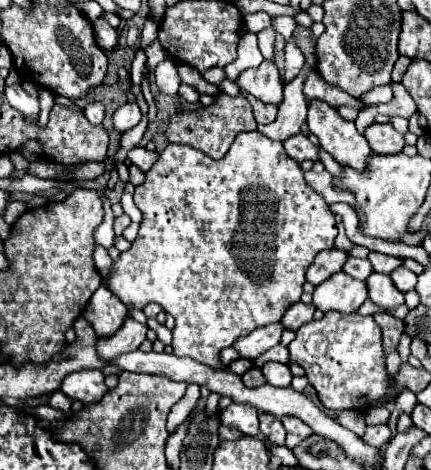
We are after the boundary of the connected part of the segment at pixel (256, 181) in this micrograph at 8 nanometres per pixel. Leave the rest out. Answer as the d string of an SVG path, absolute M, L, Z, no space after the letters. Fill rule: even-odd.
M242 131L242 133L238 133L234 143L232 143L232 147L228 149L228 153L222 159L218 159L218 161L210 159L208 155L204 155L202 151L198 151L198 149L194 149L190 145L170 143L162 151L162 155L156 161L156 165L146 173L146 181L136 187L134 203L142 211L138 237L132 241L130 249L122 251L120 257L112 263L112 271L108 273L108 277L102 277L102 285L106 285L128 309L130 307L144 309L148 303L162 305L162 309L176 319L174 341L172 341L174 355L190 357L190 359L196 359L196 361L206 363L210 367L222 367L218 363L220 349L230 347L240 335L248 335L250 331L254 331L258 327L266 327L270 323L280 321L282 315L286 313L286 309L300 301L302 285L306 281L304 279L304 271L308 269L308 265L314 261L314 257L322 249L330 249L334 245L334 239L338 235L338 229L336 229L336 223L334 223L334 213L328 209L324 199L306 185L300 165L286 155L286 151L284 151L280 141L272 141L272 139L264 137L258 131Z

